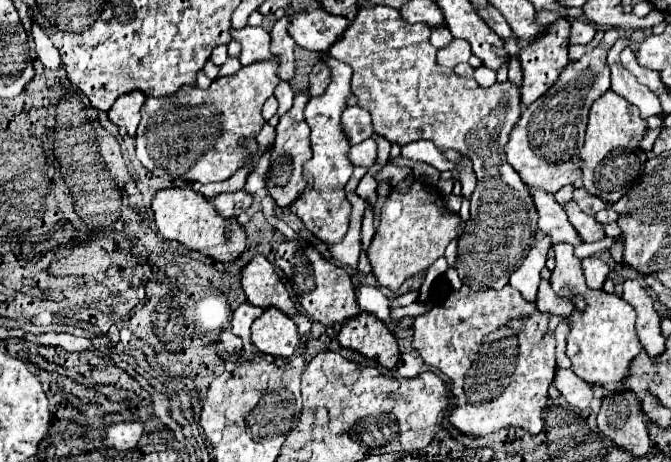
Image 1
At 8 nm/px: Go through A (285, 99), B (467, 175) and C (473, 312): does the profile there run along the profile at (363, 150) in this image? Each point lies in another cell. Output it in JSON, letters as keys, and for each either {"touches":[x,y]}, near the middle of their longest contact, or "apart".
{"A":"apart","B":"apart","C":"apart"}

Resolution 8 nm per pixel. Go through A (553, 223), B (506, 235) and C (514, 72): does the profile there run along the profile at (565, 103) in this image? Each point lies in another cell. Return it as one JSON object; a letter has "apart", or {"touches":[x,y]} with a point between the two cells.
{"A":{"touches":[542,189]},"B":{"touches":[506,155]},"C":"apart"}

